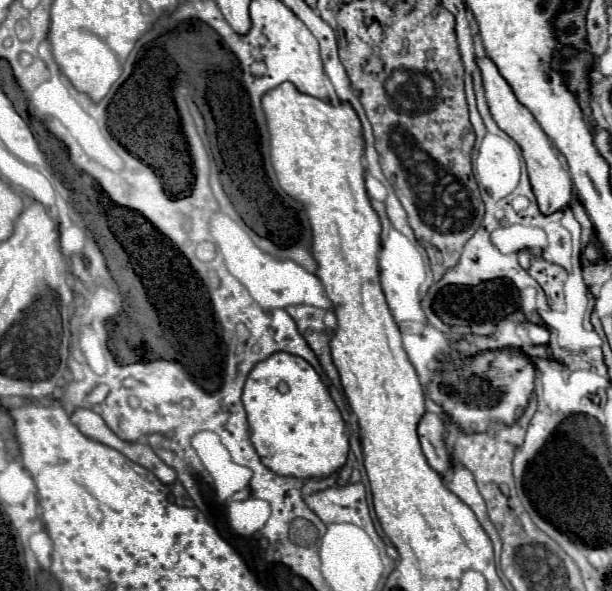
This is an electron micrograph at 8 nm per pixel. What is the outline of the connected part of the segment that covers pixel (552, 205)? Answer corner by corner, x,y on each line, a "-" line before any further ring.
478,56
476,64
478,64
478,68
482,72
482,78
484,78
484,92
486,92
486,100
488,100
492,118
496,120
500,130
504,130
522,150
522,156
526,160
528,176
530,176
530,182
532,182
532,188
534,188
540,210
544,214
564,210
572,200
574,186
572,186
572,180
570,180
570,174
568,174
564,162
560,160
558,150
552,146
552,142
544,134
544,130
540,130
540,124
532,116
532,112
524,104
520,104
518,98
512,94
512,88
508,86
504,76
498,72
496,64
488,56

